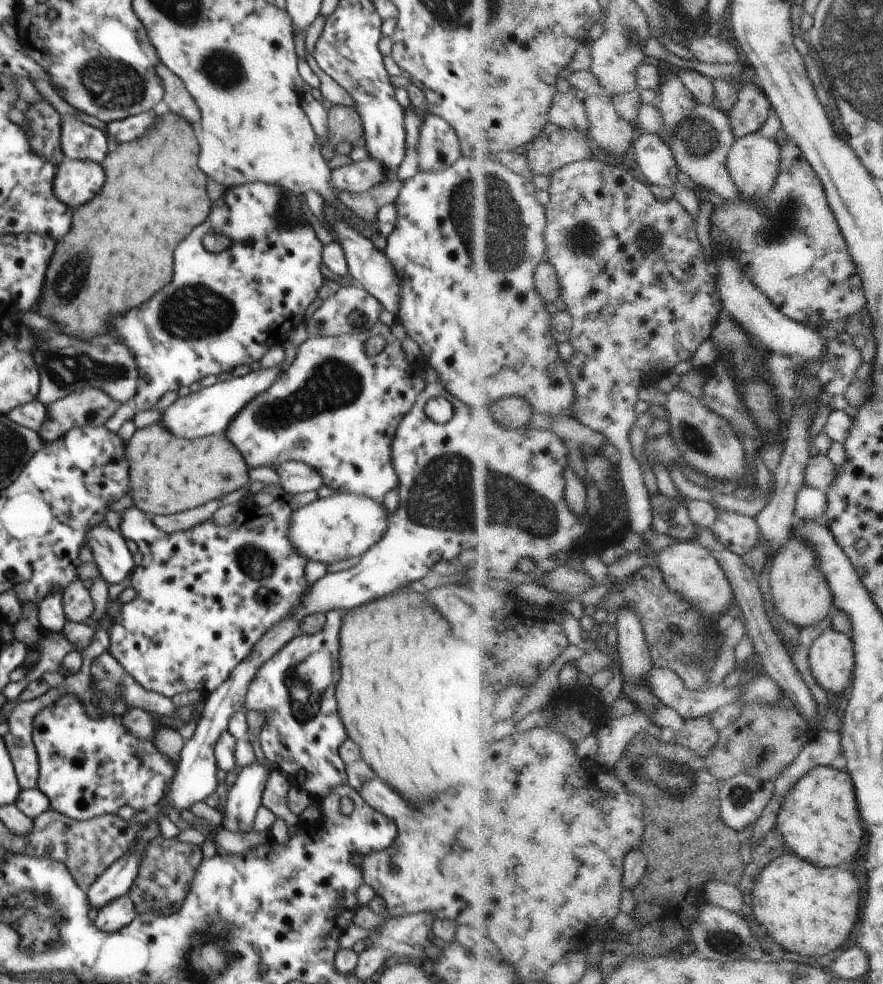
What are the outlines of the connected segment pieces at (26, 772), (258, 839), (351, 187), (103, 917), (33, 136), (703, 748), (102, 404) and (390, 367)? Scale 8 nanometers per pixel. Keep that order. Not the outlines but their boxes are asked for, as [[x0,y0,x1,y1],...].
[[3,688,64,789],[214,827,272,855],[330,158,386,194],[94,894,137,933],[23,99,65,166],[674,716,721,758],[41,386,119,442],[226,320,429,503]]

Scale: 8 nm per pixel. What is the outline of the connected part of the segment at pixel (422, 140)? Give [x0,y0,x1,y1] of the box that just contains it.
[417,115,461,171]

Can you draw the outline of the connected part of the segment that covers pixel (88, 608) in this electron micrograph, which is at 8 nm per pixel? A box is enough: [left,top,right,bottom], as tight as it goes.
[63,579,94,624]

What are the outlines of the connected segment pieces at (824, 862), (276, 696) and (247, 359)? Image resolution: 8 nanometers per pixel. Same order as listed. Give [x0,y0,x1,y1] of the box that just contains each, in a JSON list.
[[778,765,866,866],[246,611,349,800],[112,182,326,411]]

